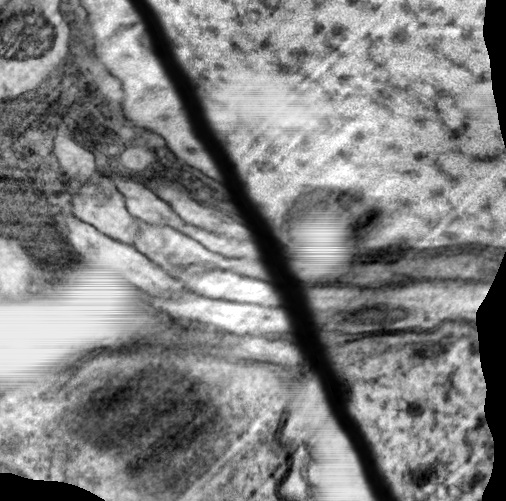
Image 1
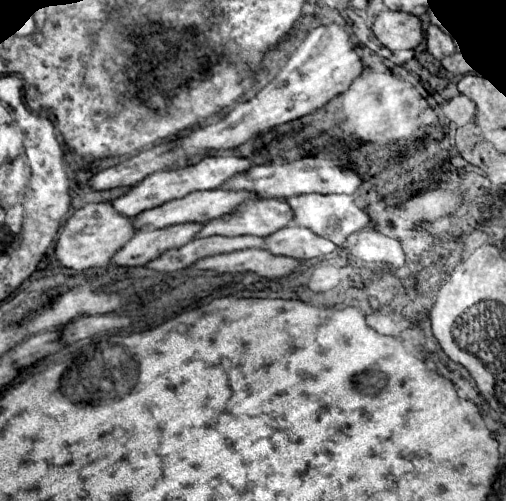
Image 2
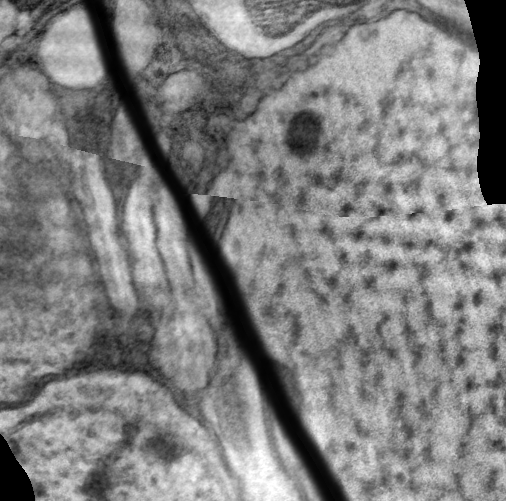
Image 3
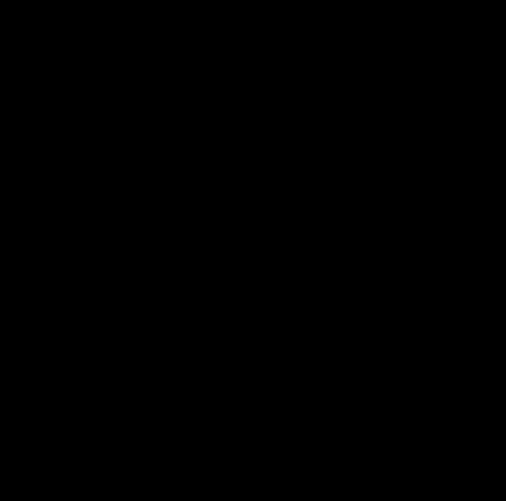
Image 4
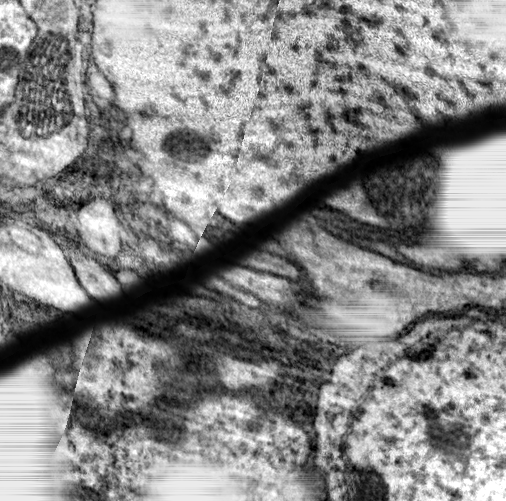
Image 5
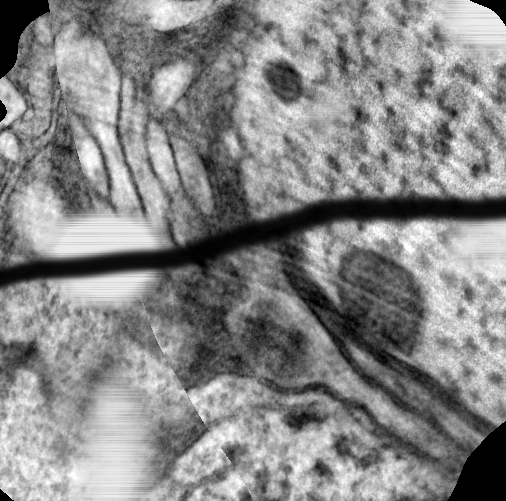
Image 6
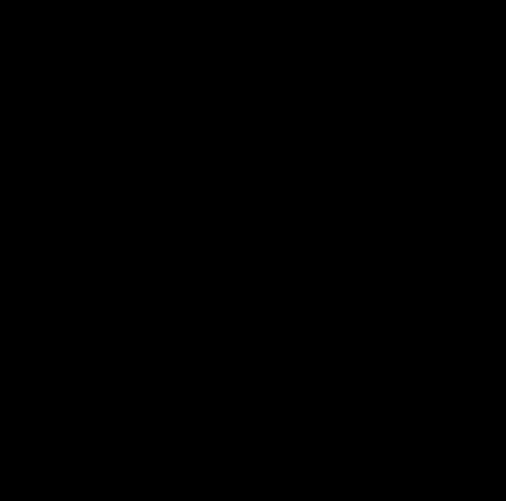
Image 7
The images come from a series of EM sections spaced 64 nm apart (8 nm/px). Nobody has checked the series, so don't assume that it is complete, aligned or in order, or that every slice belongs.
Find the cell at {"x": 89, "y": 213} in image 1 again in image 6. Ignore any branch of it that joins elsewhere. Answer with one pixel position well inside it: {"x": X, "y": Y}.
{"x": 134, "y": 118}

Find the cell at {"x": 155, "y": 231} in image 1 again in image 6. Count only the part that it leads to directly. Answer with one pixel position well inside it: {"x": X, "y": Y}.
{"x": 155, "y": 199}

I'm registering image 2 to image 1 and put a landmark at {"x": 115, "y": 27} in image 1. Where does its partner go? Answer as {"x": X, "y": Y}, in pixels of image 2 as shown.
{"x": 412, "y": 376}

